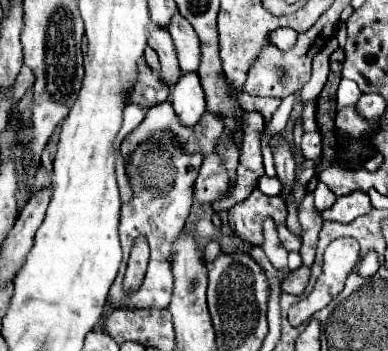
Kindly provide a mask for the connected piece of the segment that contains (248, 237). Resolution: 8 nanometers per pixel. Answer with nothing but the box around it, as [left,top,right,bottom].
[229,190,287,246]

